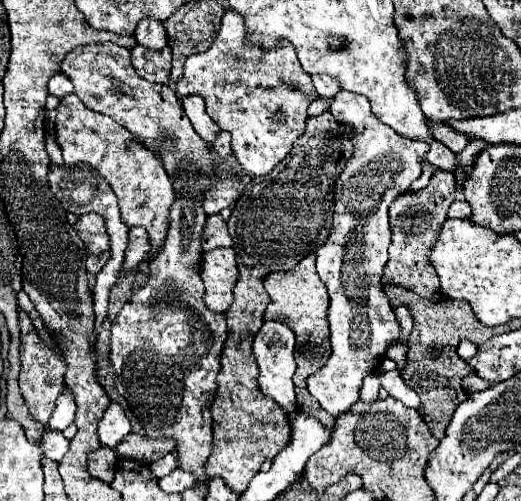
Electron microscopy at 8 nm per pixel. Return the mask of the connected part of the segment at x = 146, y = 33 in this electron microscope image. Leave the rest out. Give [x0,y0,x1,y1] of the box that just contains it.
[135,19,167,49]

